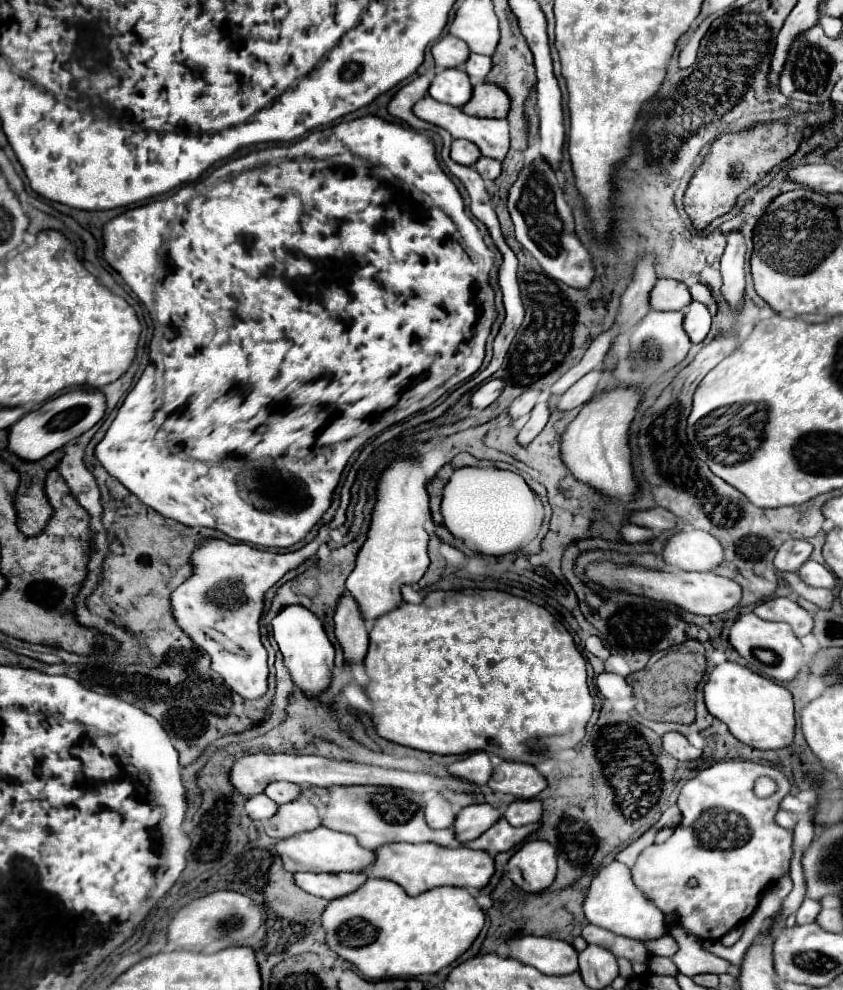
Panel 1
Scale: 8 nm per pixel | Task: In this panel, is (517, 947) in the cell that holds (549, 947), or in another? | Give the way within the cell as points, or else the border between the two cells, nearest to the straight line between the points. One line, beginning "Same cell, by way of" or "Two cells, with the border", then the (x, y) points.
Same cell, by way of (533, 946)

